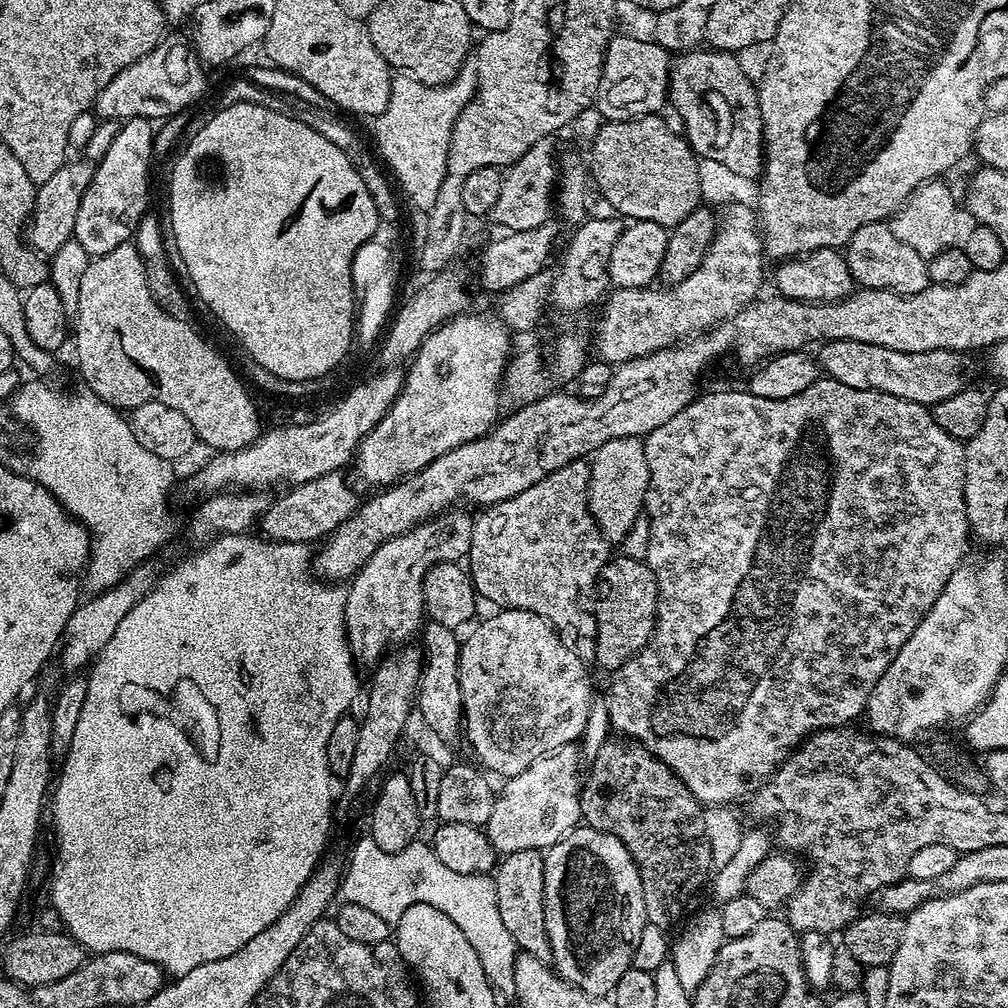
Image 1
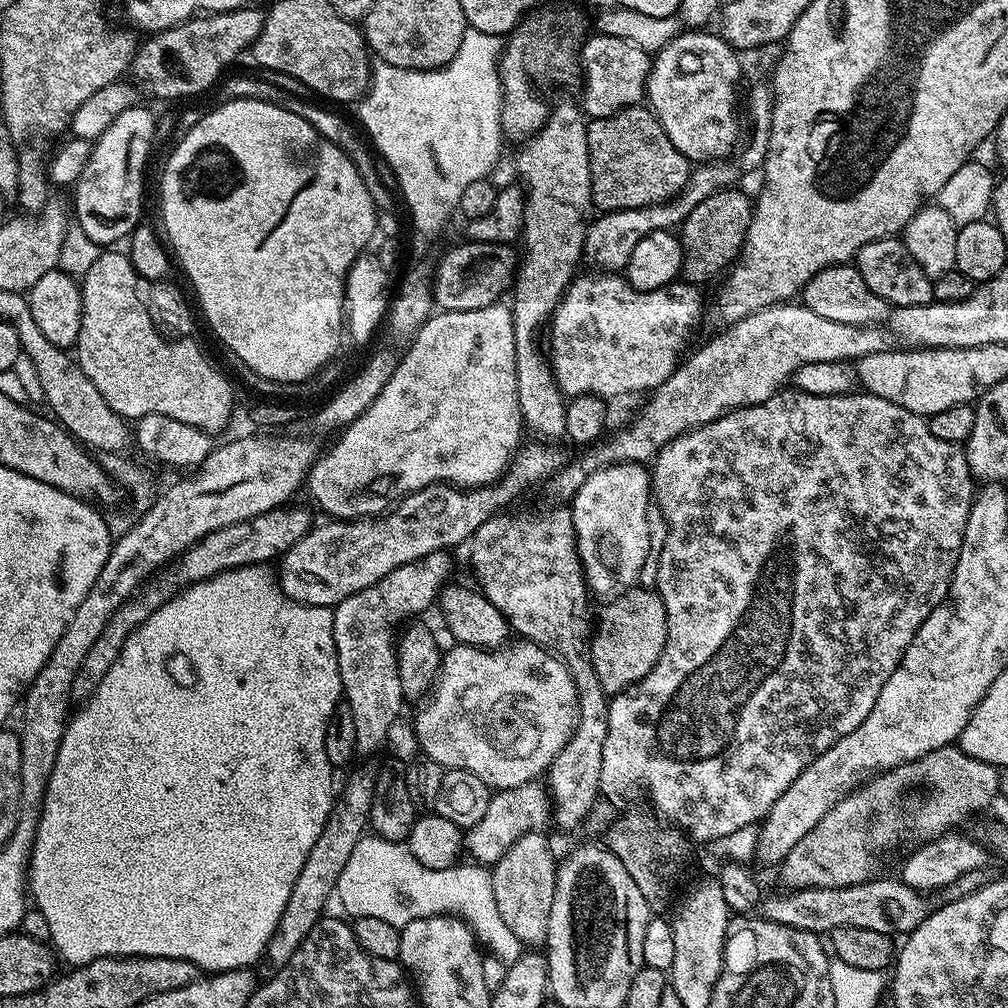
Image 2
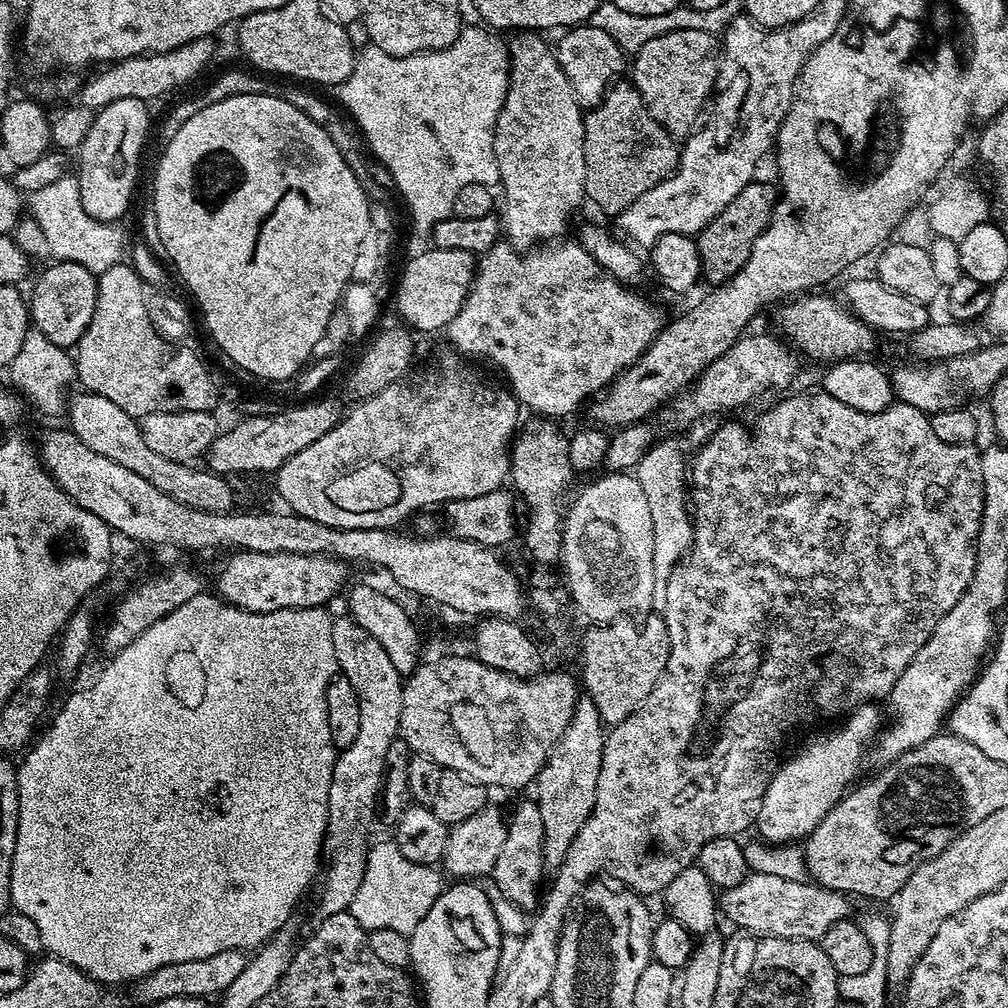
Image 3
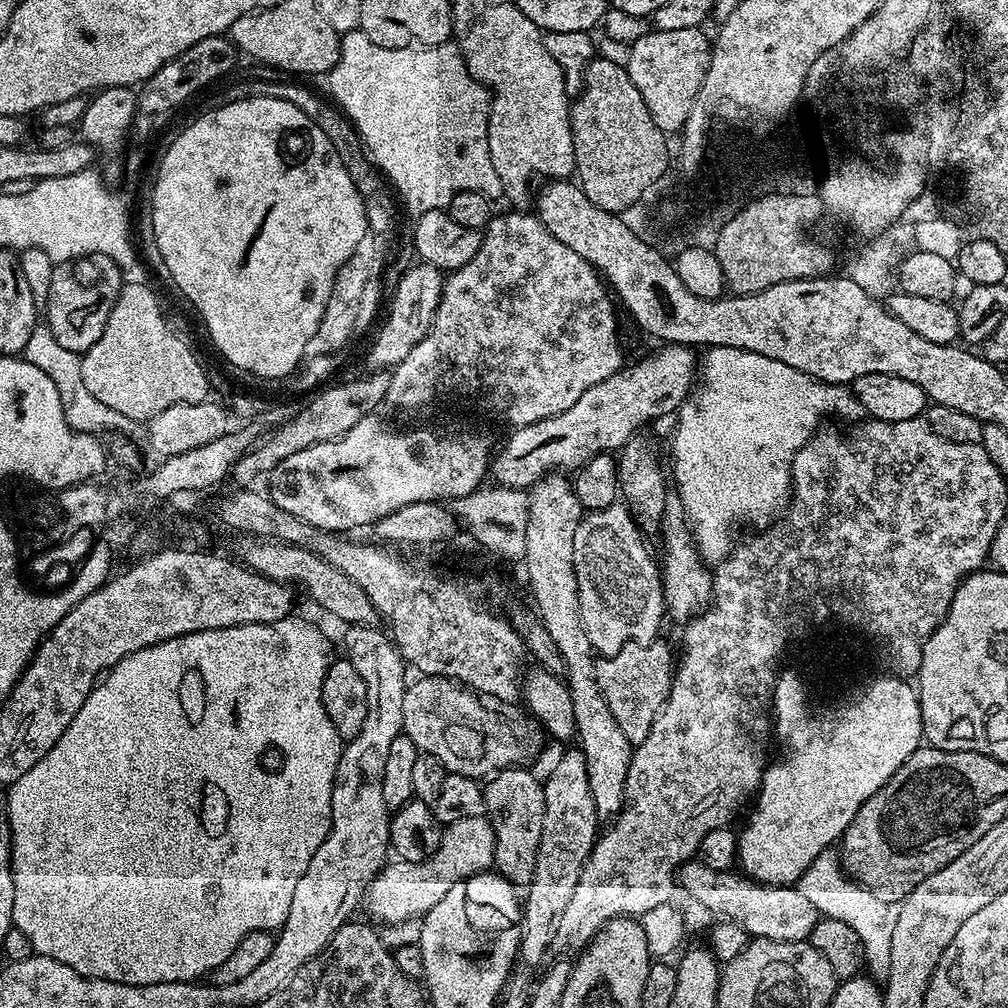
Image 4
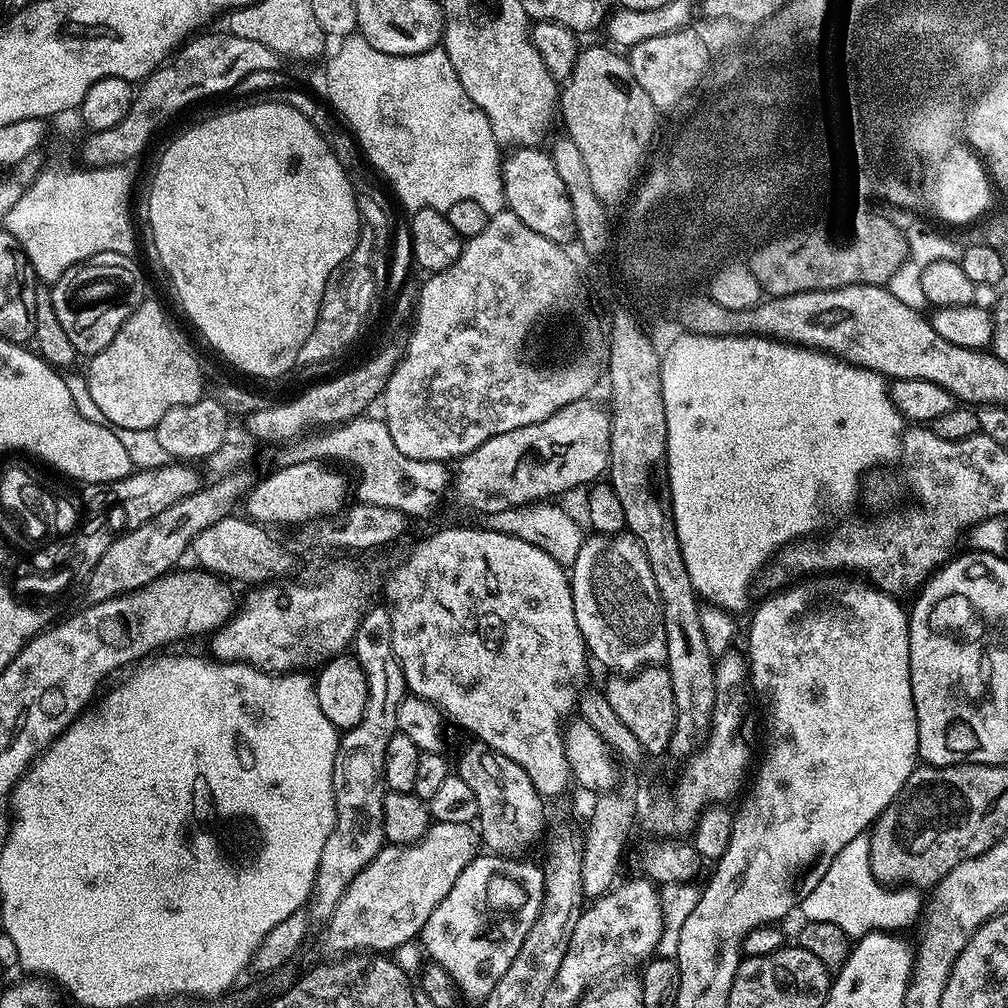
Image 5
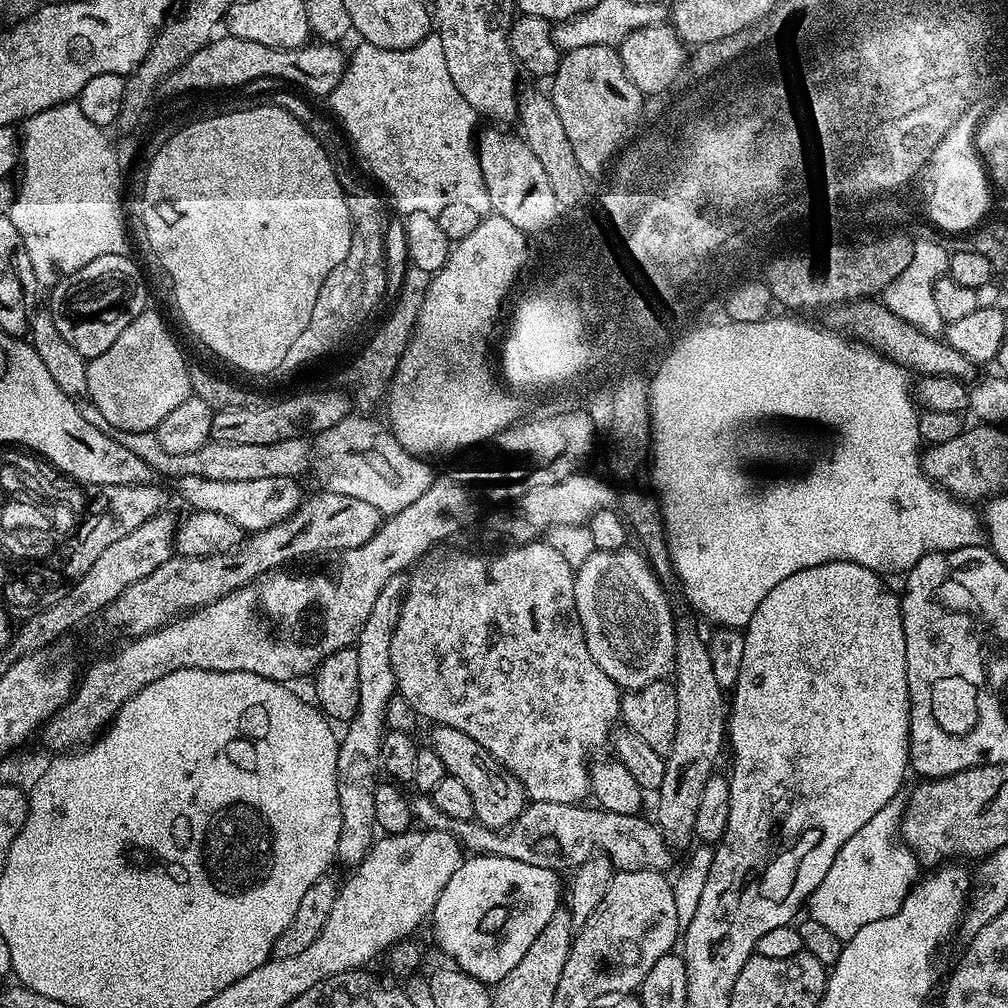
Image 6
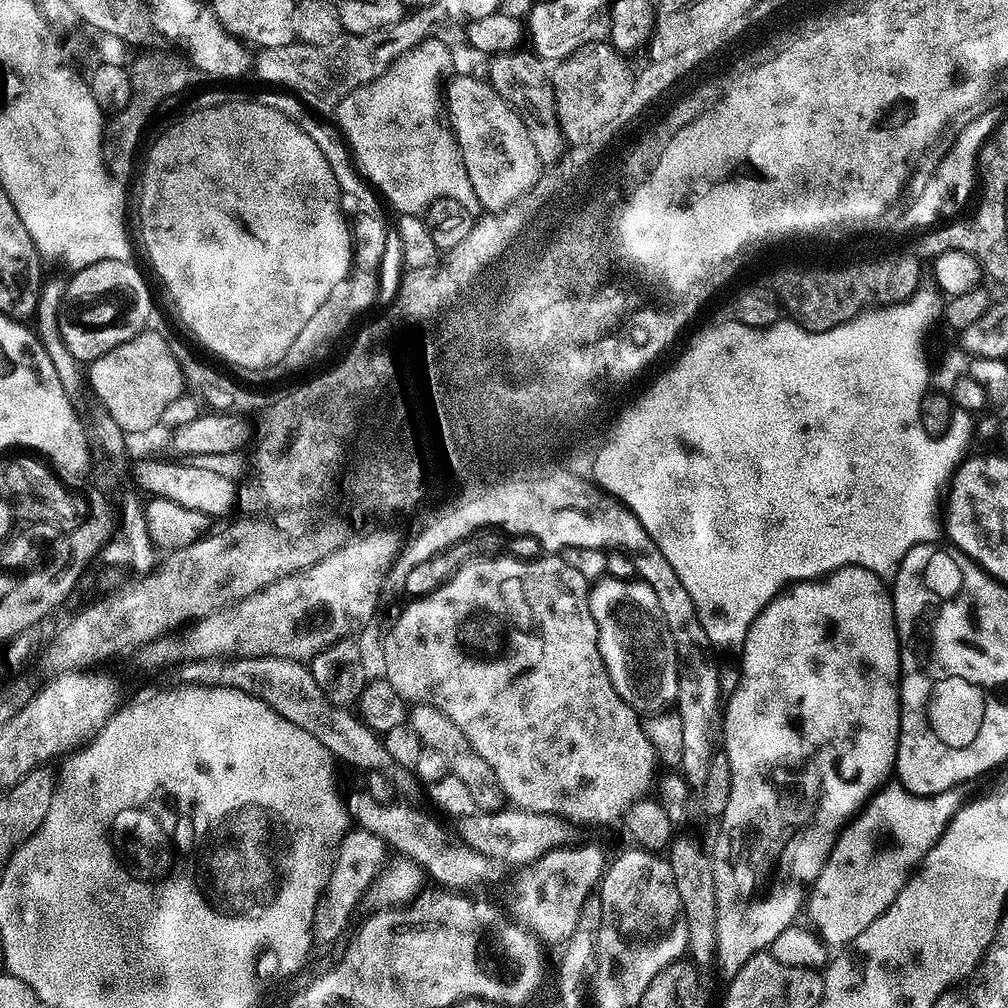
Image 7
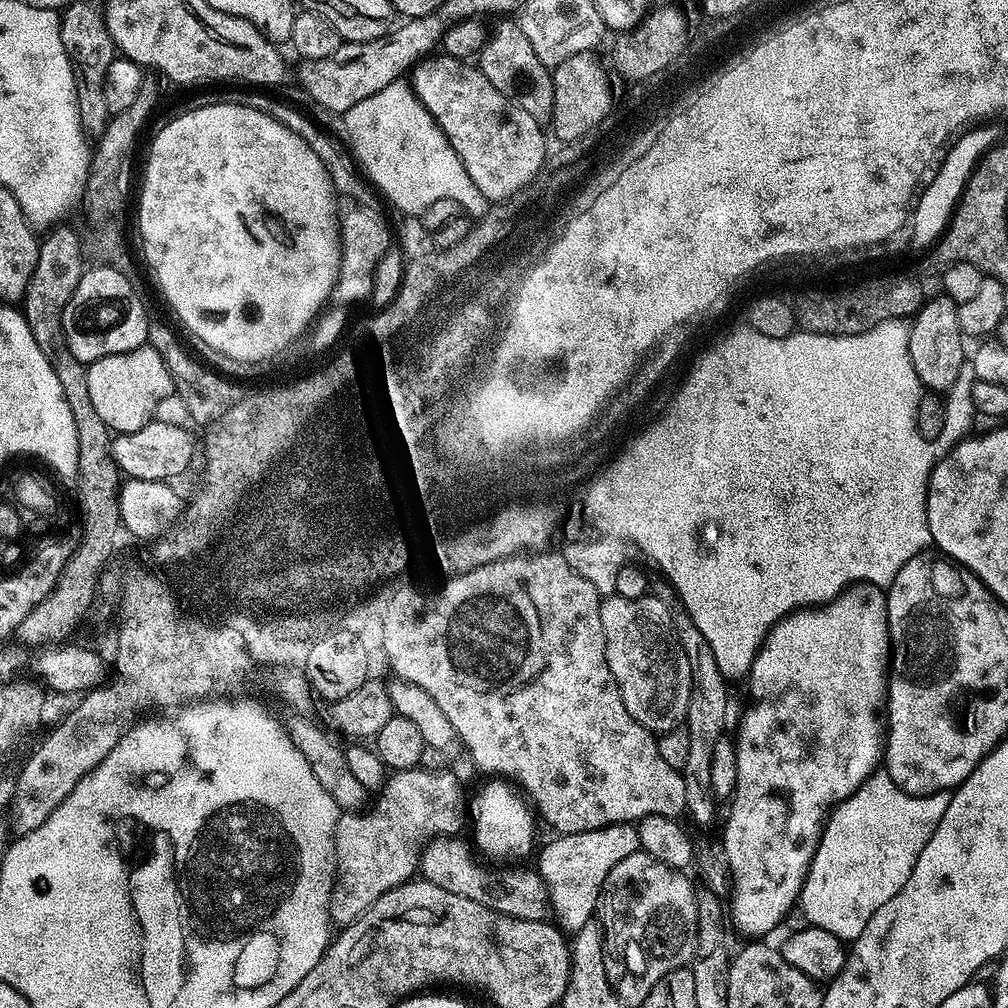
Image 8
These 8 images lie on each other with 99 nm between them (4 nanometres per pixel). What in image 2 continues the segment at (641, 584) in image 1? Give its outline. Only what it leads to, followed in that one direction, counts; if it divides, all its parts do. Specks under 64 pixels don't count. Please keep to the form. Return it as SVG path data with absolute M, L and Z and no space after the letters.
M633 586L620 593L600 612L595 621L592 638L594 674L602 682L602 690L609 694L625 692L634 686L658 662L668 637L666 606L659 592L651 587Z

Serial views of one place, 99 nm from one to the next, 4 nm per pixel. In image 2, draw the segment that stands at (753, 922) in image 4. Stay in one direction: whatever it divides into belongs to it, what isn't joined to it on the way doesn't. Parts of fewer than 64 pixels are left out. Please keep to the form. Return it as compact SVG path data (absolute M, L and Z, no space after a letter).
M877 878L874 880L867 880L861 884L851 884L845 888L797 888L795 890L780 890L777 896L765 895L762 900L762 908L764 904L764 912L762 912L763 919L769 920L770 922L778 922L782 926L790 926L791 928L797 928L798 930L806 930L807 932L814 932L817 934L830 934L836 928L861 928L862 930L878 930L878 934L886 934L890 937L895 937L896 932L901 932L901 934L907 934L913 932L919 924L922 923L926 917L934 911L934 904L931 904L929 897L925 893L920 892L916 888L912 888L910 885L904 883L903 880L899 878L893 878L893 880L883 880L883 878Z

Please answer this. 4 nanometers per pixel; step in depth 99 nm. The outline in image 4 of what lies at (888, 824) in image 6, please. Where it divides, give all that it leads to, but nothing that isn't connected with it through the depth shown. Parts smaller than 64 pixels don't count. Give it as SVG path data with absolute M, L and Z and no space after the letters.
M825 850L818 854L818 858L814 858L812 865L800 876L798 887L821 917L846 922L846 926L854 929L854 934L862 938L867 975L877 982L887 980L890 974L890 942L894 939L894 925L898 922L900 905L874 898L870 890L856 883L844 871L839 855L832 850Z

